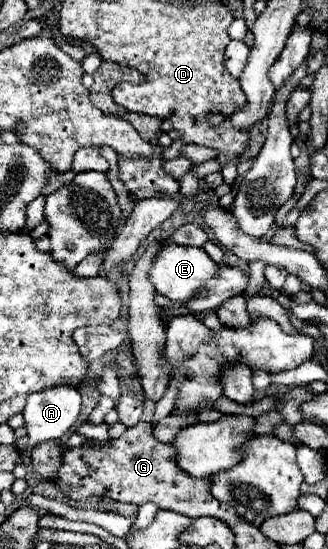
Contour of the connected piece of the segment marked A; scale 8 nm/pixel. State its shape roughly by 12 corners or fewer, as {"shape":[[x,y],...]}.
{"shape":[[61,385],[27,397],[29,443],[59,439],[81,393]]}

